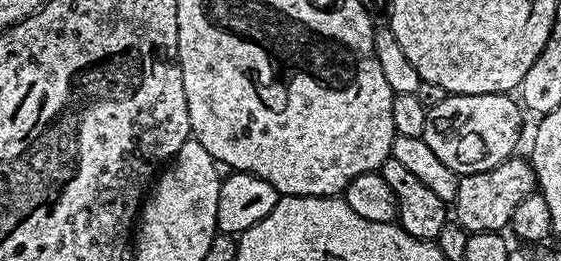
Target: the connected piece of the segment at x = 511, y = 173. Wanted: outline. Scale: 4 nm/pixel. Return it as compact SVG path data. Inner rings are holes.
M510 157L495 169L487 169L483 173L471 173L458 178L457 192L452 206L457 207L455 222L470 233L475 231L504 232L509 225L511 213L515 213L515 205L522 203L527 196L534 194L537 178L532 165L524 158Z

